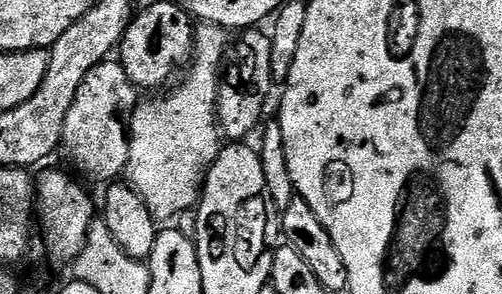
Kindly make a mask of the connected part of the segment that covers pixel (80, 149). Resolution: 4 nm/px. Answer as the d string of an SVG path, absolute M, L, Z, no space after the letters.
M117 60L102 61L86 73L72 107L69 108L61 144L62 155L69 159L76 170L84 173L85 180L104 185L117 180L117 176L125 172L130 158L130 142L125 124L118 121L118 109L122 107L131 110L136 103L134 93L135 86Z

